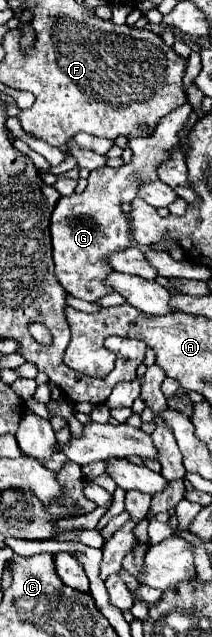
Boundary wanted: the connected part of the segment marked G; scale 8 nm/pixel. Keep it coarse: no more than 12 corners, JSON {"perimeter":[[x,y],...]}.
{"perimeter":[[191,104],[163,116],[135,158],[95,168],[51,216],[59,284],[95,302],[113,292],[105,256],[131,246],[121,202],[179,142]]}

